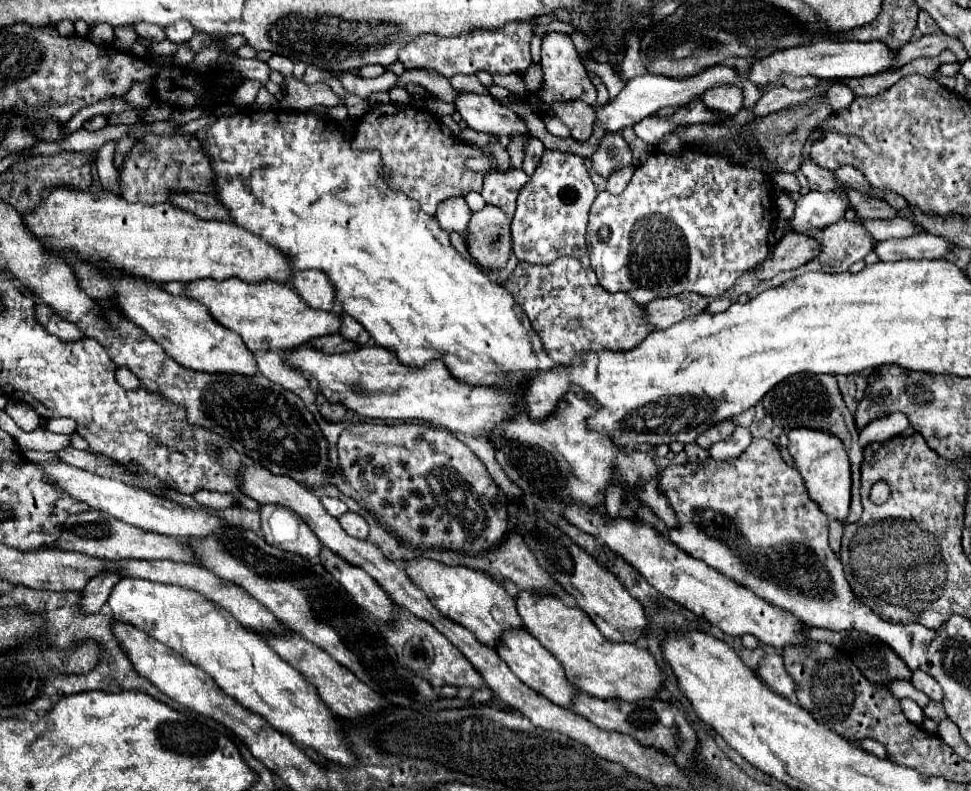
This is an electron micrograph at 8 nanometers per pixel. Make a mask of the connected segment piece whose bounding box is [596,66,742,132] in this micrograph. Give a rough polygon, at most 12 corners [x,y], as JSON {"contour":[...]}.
{"contour":[[728,66],[692,80],[634,76],[596,110],[604,130],[624,126],[664,106],[684,106],[712,86],[738,84]]}

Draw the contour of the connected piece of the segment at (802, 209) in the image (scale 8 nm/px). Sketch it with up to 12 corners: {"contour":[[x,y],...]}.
{"contour":[[808,192],[788,220],[792,232],[826,228],[844,216],[844,196]]}

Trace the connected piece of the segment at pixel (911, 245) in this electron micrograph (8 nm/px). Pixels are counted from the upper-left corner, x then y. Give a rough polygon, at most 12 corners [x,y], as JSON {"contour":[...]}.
{"contour":[[928,232],[876,242],[882,262],[938,260],[954,250]]}

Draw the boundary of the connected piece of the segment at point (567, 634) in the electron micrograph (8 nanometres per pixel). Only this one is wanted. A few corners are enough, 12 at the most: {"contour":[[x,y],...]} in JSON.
{"contour":[[520,592],[526,630],[590,696],[656,698],[666,674],[558,596]]}

